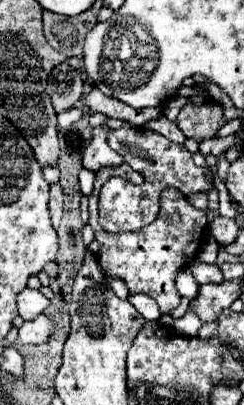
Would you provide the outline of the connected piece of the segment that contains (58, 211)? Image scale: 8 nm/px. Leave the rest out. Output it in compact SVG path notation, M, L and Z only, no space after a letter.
M60 183L50 187L50 217L52 217L52 227L58 229L60 219L62 219L62 205L64 205L64 193Z

